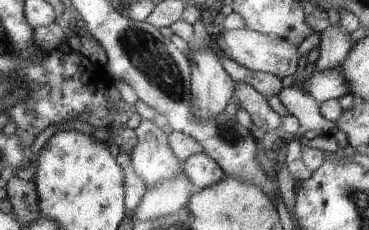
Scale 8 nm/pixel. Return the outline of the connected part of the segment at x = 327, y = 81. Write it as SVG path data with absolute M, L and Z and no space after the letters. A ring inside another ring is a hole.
M341 67L323 72L316 72L306 77L302 71L294 80L294 84L304 84L306 89L316 98L319 104L331 99L340 99L344 95L352 95L351 83Z

